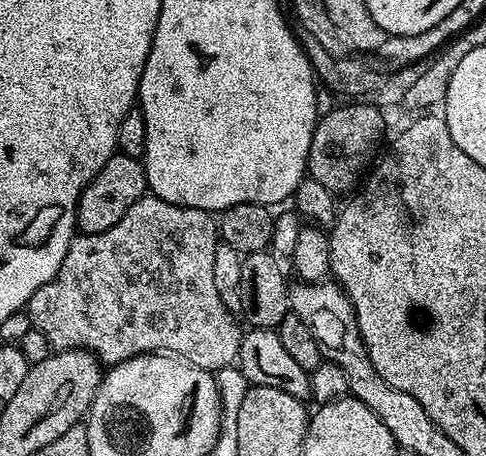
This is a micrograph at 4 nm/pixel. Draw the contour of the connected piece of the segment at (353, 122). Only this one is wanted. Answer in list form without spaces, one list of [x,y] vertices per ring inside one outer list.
[[[368,101],[347,103],[350,104],[339,104],[319,118],[307,159],[309,178],[319,181],[333,195],[347,194],[354,189],[354,185],[357,186],[360,175],[365,174],[375,158],[374,153],[384,135],[384,117],[378,108],[368,104],[371,103]]]

